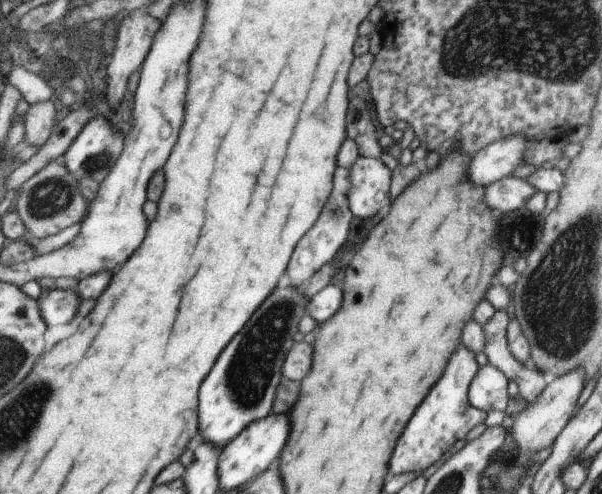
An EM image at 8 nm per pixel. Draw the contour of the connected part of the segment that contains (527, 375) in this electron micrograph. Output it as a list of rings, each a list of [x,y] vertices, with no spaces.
[[[495,311],[487,324],[482,326],[485,333],[484,353],[488,364],[500,370],[519,389],[525,402],[533,404],[548,386],[543,372],[531,363],[517,360],[510,351],[506,330],[511,320],[511,311]]]

